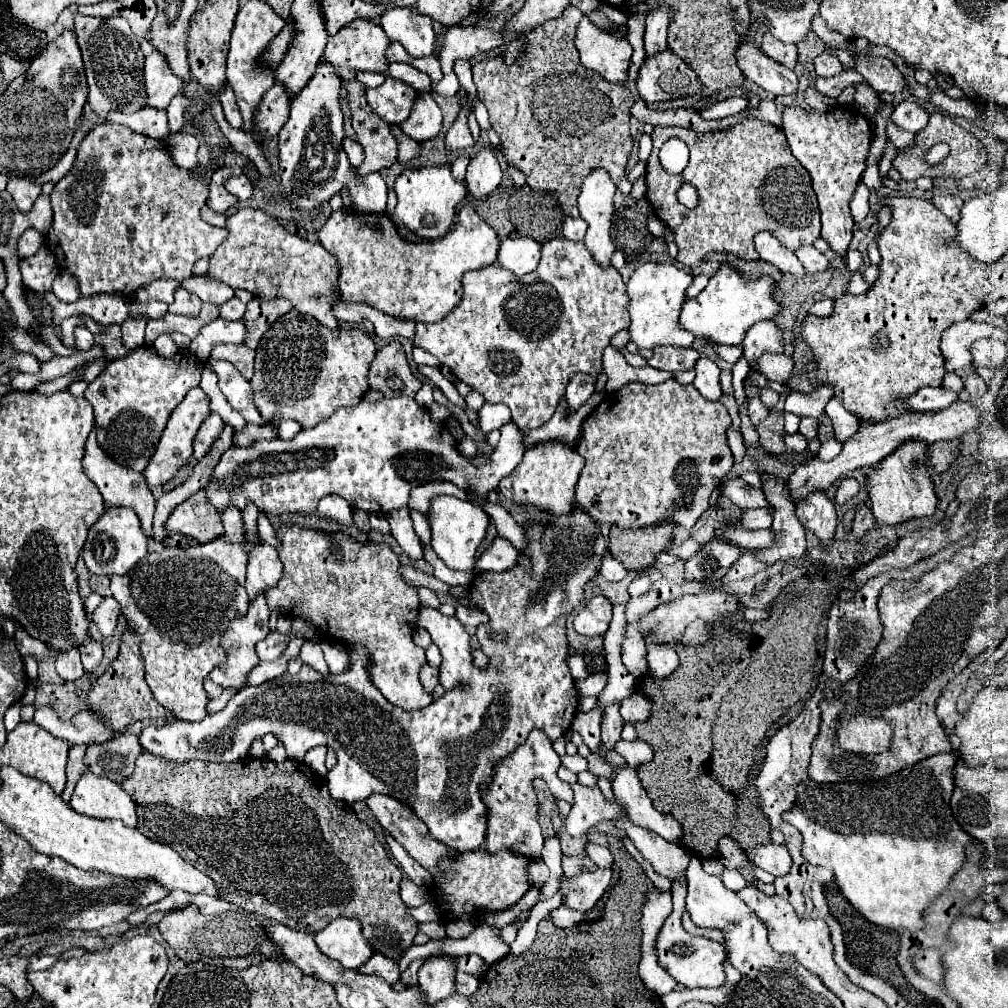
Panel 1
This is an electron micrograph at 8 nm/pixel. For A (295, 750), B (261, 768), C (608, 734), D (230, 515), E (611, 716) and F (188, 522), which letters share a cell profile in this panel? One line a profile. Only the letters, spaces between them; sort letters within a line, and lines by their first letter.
A
B
C E
D
F

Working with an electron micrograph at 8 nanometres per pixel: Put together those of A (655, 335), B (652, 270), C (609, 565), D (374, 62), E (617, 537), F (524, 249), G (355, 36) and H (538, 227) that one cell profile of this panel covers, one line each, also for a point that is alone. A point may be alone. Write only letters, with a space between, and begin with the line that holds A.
A B
C
D G
E
F
H

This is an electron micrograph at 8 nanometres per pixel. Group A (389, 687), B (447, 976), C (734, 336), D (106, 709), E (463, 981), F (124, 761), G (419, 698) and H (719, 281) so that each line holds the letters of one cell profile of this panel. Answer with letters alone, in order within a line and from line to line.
A G
B
C H
D
E
F

